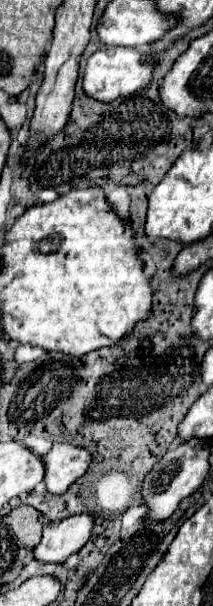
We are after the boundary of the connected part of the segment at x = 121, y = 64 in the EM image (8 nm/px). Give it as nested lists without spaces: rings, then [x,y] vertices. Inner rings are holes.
[[[99,48],[85,64],[83,92],[89,98],[101,100],[101,102],[111,102],[119,96],[133,94],[137,88],[145,88],[145,84],[149,84],[153,68],[157,64],[145,64],[145,60],[141,60],[141,56],[145,56],[145,52],[139,52],[135,48]]]

